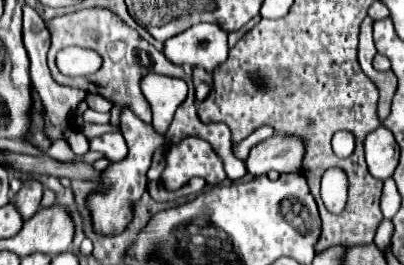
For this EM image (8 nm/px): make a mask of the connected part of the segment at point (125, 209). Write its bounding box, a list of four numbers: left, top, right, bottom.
[86,108,164,238]

